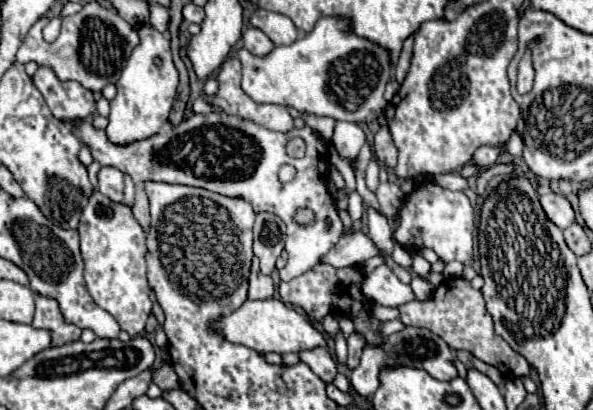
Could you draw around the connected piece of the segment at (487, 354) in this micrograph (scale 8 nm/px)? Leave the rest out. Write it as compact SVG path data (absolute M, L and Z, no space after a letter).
M456 278L456 284L452 282L442 282L438 286L438 294L432 294L430 300L412 300L404 306L400 306L400 320L406 326L418 326L426 328L434 334L438 334L442 340L448 342L452 350L468 350L476 358L480 358L486 364L492 364L498 368L506 378L522 378L530 374L530 364L526 362L524 356L520 356L516 350L512 350L504 338L500 338L494 332L492 316L486 312L484 298L478 290L470 286L468 280Z

